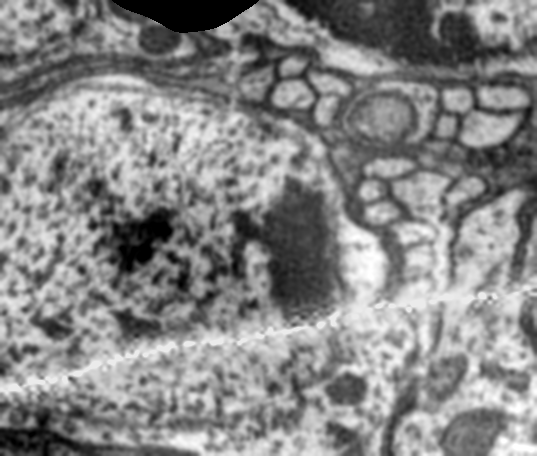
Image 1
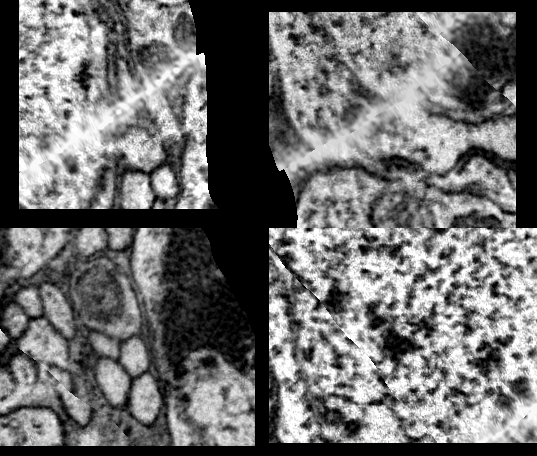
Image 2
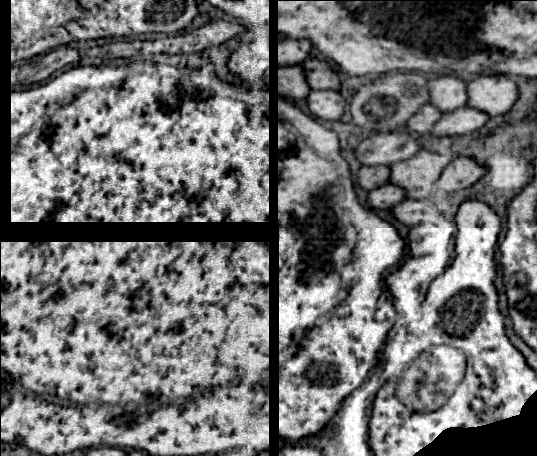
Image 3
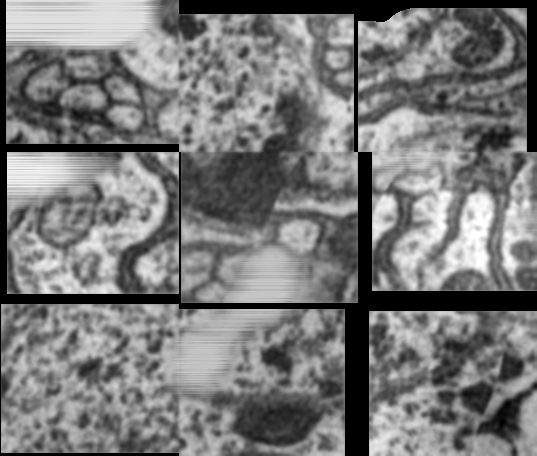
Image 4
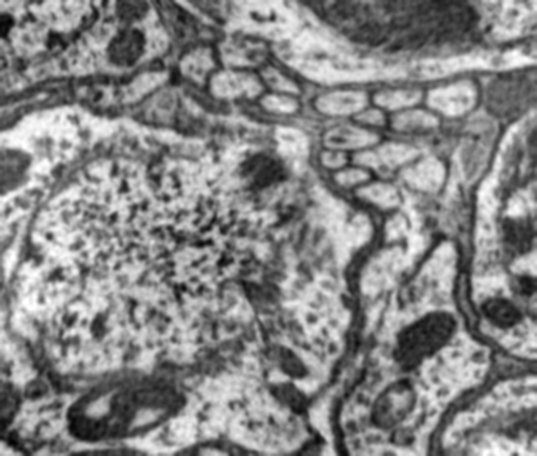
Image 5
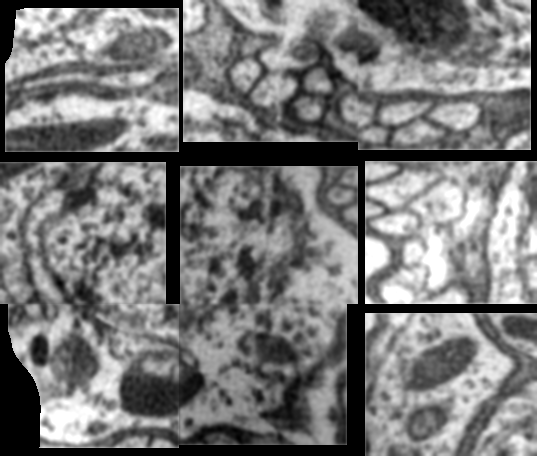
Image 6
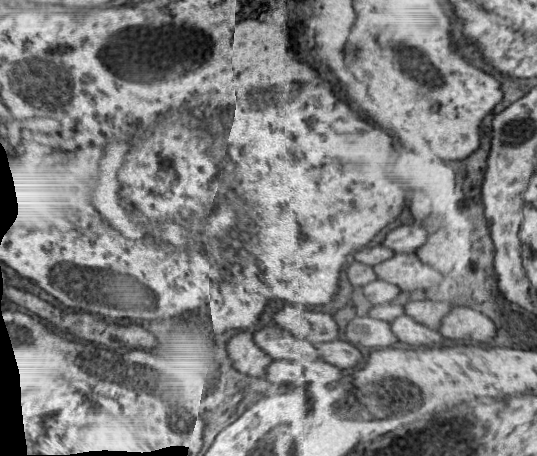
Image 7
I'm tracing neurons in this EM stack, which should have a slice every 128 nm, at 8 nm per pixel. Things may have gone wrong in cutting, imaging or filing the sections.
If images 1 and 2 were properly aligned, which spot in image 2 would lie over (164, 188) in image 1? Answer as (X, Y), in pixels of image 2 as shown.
(531, 350)

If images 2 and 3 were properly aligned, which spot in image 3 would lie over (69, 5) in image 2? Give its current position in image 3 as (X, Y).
(102, 72)

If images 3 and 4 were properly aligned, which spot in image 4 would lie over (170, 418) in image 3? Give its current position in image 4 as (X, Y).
(327, 426)

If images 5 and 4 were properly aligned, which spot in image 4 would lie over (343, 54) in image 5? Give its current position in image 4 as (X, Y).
(175, 59)

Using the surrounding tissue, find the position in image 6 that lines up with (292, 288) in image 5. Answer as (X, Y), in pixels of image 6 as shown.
(316, 301)

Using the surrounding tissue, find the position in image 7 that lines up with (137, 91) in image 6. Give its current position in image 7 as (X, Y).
(164, 336)

